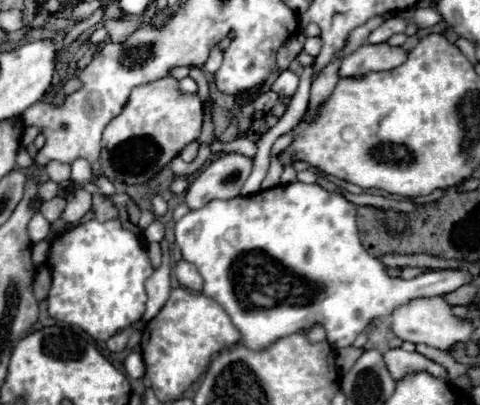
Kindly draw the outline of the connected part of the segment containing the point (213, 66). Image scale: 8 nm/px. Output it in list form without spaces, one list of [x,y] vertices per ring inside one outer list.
[[[214,47],[210,57],[208,57],[208,61],[206,61],[206,65],[204,65],[204,69],[208,73],[216,73],[220,69],[220,65],[222,65],[222,51],[218,47]]]

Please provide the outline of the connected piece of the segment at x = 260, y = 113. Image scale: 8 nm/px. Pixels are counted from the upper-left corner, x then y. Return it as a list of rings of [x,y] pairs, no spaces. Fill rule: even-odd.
[[[266,91],[266,93],[258,95],[256,99],[252,99],[252,105],[254,105],[252,119],[262,119],[276,103],[278,103],[278,95],[272,93],[272,91]]]

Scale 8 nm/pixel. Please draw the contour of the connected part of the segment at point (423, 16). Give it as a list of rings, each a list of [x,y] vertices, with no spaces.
[[[416,9],[416,17],[414,17],[414,23],[418,25],[418,27],[430,27],[430,25],[434,25],[434,23],[438,23],[438,21],[442,21],[442,17],[434,11],[434,9]]]

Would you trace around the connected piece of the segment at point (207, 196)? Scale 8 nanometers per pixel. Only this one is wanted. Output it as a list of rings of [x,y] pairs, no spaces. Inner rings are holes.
[[[228,153],[206,169],[186,189],[186,205],[200,209],[212,199],[232,199],[240,195],[244,181],[252,171],[252,159],[240,153]]]

